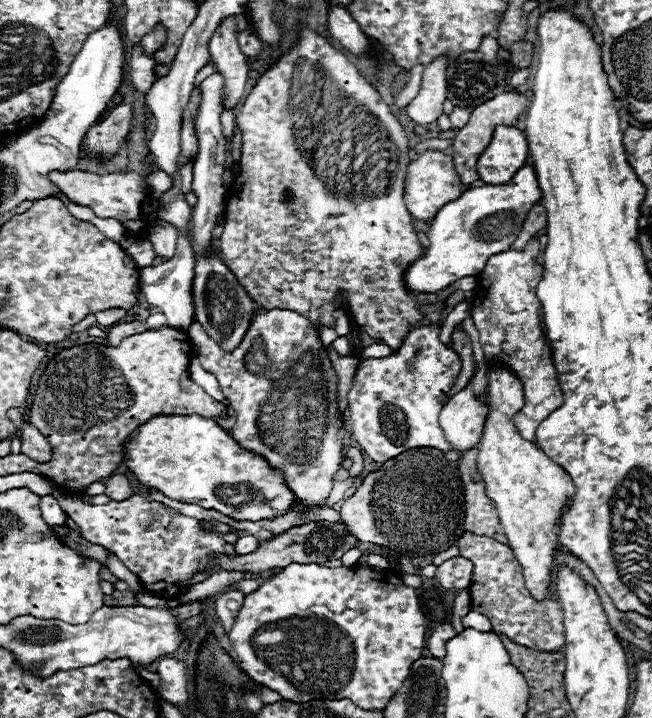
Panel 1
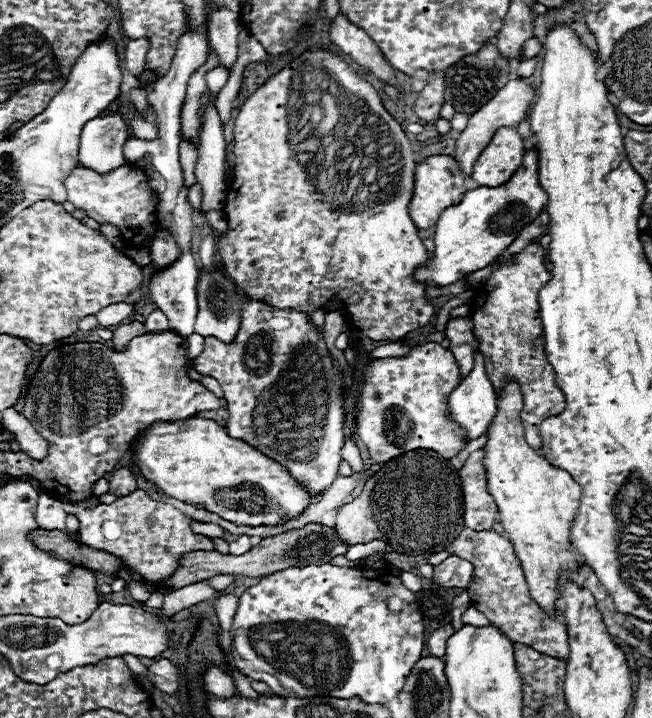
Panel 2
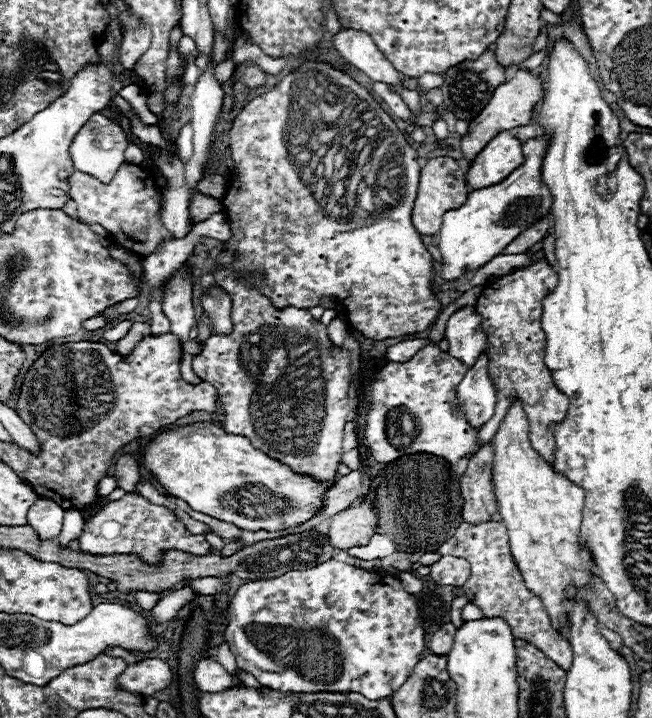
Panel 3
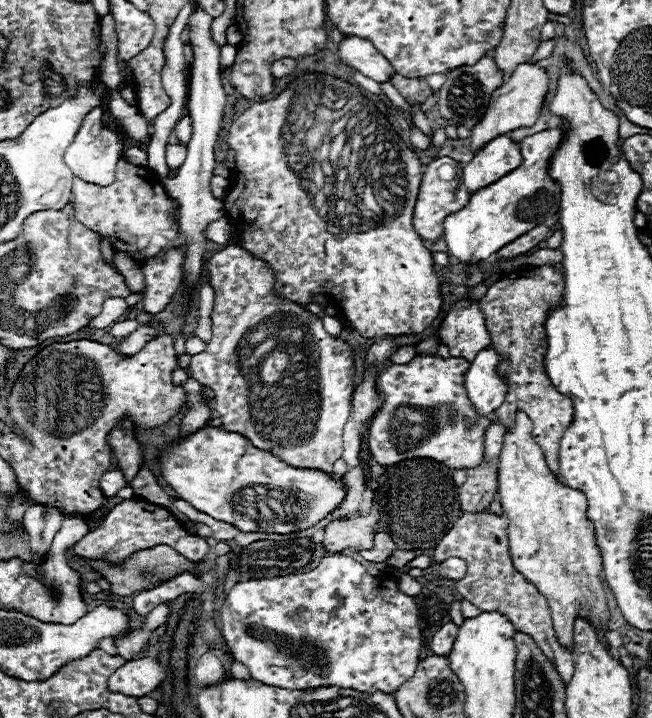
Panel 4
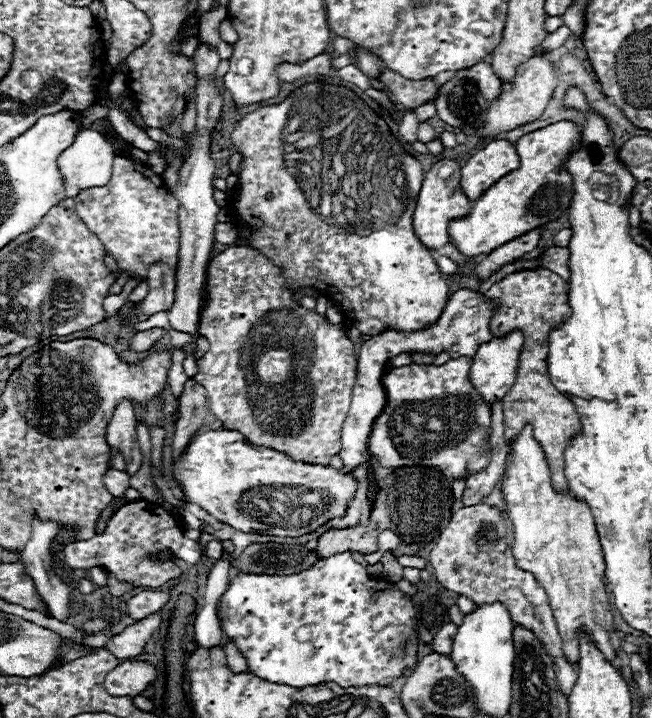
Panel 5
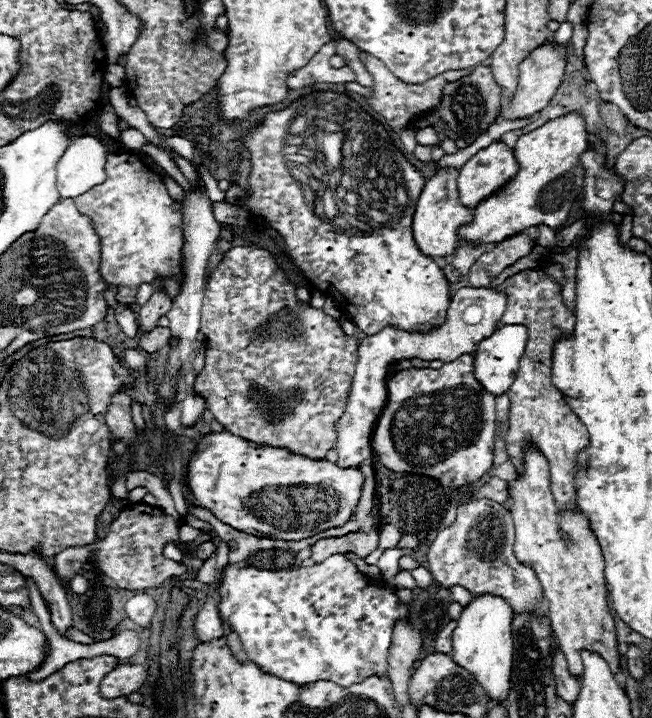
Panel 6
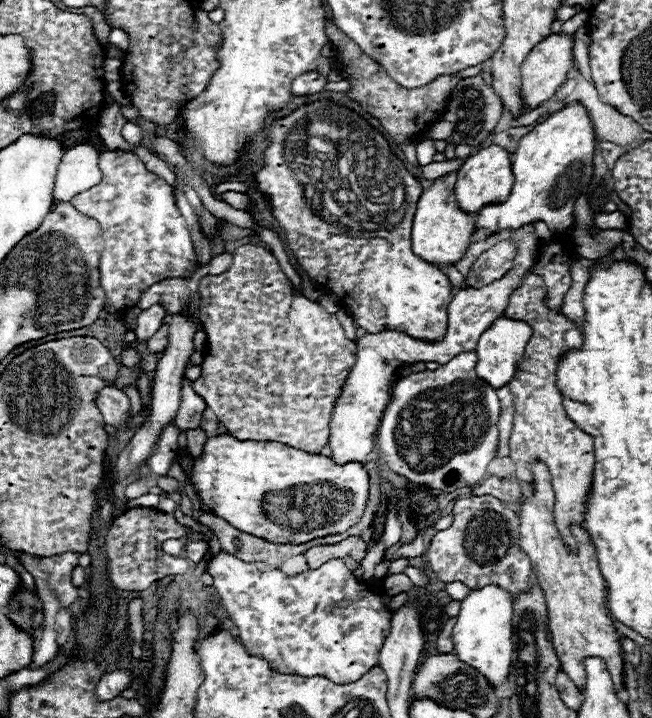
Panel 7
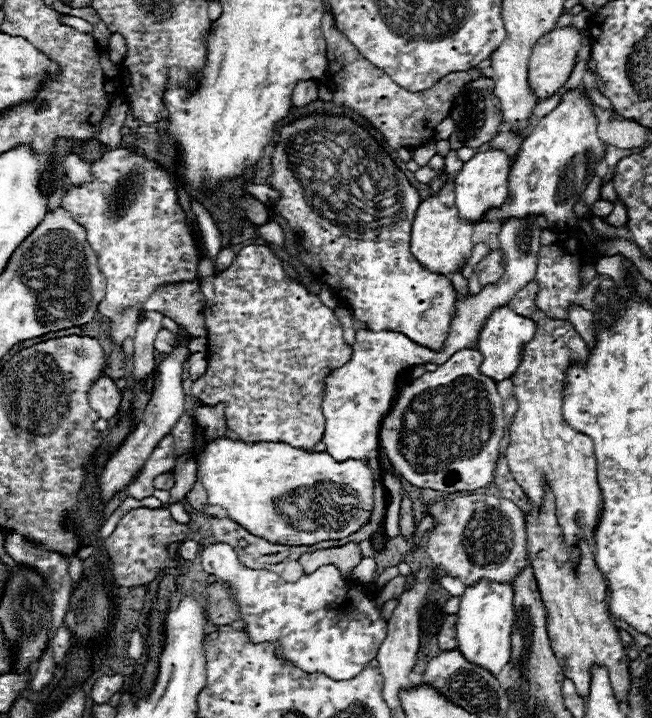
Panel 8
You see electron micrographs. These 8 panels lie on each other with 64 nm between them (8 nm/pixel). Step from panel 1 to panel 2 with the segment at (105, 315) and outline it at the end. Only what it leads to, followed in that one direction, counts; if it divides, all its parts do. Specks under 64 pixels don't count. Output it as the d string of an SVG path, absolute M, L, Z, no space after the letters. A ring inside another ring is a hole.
M120 302L120 304L112 304L112 306L102 308L102 312L98 312L96 318L98 318L98 322L100 322L102 328L108 328L108 326L116 326L124 318L128 318L132 314L132 310L134 310L134 306Z

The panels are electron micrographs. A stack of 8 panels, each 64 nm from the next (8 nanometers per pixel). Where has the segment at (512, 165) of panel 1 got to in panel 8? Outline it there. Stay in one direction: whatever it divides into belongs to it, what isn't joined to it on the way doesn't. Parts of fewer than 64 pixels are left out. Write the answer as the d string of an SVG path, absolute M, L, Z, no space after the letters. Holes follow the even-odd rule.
M488 150L478 152L474 158L464 162L462 170L454 176L454 194L456 194L456 208L464 220L480 222L482 214L490 208L500 208L508 198L508 172L510 172L510 158L502 150Z

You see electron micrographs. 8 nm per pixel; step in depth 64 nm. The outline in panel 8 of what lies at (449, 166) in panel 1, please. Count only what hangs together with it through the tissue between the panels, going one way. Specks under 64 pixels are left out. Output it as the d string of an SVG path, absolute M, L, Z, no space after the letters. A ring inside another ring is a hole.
M448 176L444 188L438 194L432 194L420 202L416 210L416 218L412 222L410 250L414 258L430 272L438 272L438 274L458 272L460 266L468 260L470 250L474 246L470 240L472 230L474 230L474 222L466 222L458 216L458 208L454 204L454 178Z

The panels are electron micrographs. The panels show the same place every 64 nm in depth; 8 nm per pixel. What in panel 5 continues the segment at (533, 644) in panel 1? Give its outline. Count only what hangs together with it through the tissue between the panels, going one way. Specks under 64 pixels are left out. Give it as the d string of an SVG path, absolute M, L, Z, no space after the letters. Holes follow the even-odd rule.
M488 504L460 508L452 516L448 528L442 530L436 546L430 552L428 562L432 564L436 578L438 582L442 582L444 588L468 596L476 606L502 602L510 612L510 618L514 620L514 624L530 628L540 638L548 656L556 664L558 688L564 694L570 694L570 688L578 678L578 672L562 652L562 640L556 630L552 610L548 606L548 598L544 590L538 586L532 574L516 568L514 556L510 552L512 540L514 540L512 522L506 512L500 512L498 508L492 508Z

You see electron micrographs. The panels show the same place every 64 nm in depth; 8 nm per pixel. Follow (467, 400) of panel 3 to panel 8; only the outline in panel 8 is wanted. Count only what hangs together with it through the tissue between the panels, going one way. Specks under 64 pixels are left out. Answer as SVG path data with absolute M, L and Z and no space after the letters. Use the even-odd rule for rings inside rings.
M502 306L498 308L486 322L486 326L482 328L480 332L480 338L478 338L478 352L482 354L482 364L480 364L480 372L488 378L492 378L494 382L500 382L504 378L510 378L520 360L522 360L522 350L526 346L526 342L532 340L536 332L536 322L532 322L530 318L524 318L524 316L518 316L514 314L508 306Z

